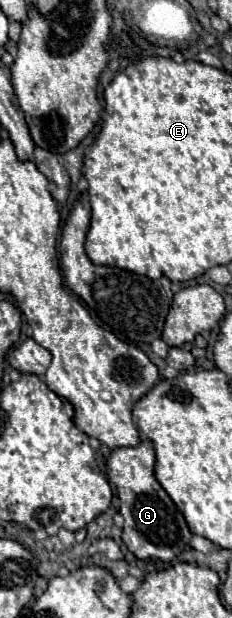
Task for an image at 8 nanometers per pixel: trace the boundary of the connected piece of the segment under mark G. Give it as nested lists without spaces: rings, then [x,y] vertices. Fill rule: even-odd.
[[[140,440],[138,446],[116,448],[106,460],[108,480],[116,486],[120,498],[120,514],[124,516],[122,540],[136,558],[160,558],[170,562],[182,550],[188,548],[192,532],[186,526],[184,516],[174,506],[170,496],[154,478],[154,446],[150,440]]]

